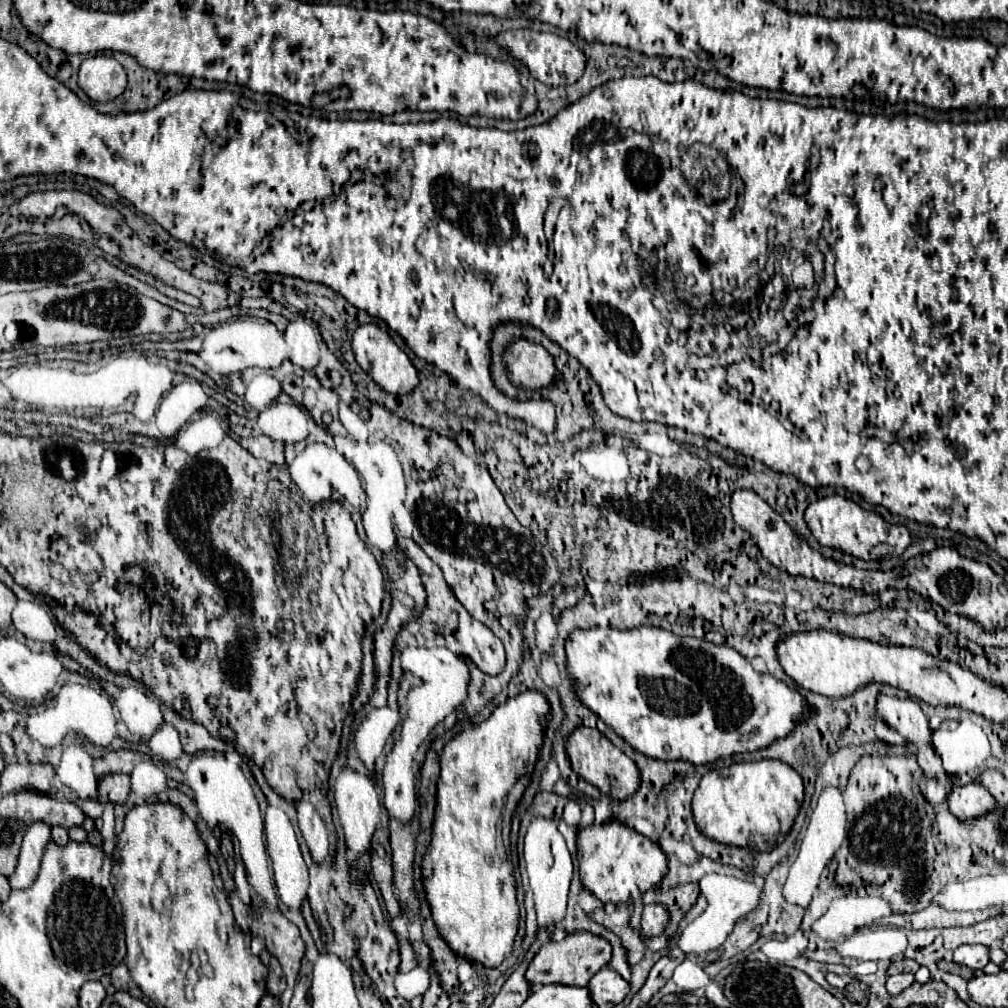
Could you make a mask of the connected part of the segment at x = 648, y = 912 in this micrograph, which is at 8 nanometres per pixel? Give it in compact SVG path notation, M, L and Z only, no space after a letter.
M645 904L641 916L641 938L655 938L667 926L667 910L661 904Z

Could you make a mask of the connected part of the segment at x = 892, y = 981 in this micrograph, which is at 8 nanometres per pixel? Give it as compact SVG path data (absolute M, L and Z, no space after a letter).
M895 974L887 978L887 992L891 996L897 996L899 992L903 992L905 988L909 988L915 982L913 974Z

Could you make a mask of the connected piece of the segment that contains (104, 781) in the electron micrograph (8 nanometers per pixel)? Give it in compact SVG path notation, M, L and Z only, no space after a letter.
M107 774L99 780L99 802L103 804L121 804L127 800L129 792L127 774Z

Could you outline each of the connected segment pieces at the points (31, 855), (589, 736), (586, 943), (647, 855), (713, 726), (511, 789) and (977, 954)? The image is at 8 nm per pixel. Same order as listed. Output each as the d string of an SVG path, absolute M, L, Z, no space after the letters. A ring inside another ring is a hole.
M35 822L27 828L27 836L23 838L19 864L15 872L9 876L9 884L13 890L29 888L39 874L41 858L45 854L47 844L51 842L51 826L45 822Z
M575 728L565 740L565 752L571 762L571 768L583 780L597 786L603 794L613 800L623 800L639 788L639 770L635 768L635 762L629 760L619 748L615 748L599 730Z
M577 932L577 934L569 934L565 936L561 942L549 942L545 944L535 958L531 960L529 968L527 968L527 982L529 984L563 984L563 986L587 986L587 982L591 980L593 974L597 974L603 964L607 964L611 958L611 946L607 940L589 934L589 932Z
M619 820L579 830L577 860L583 888L603 904L631 902L635 896L643 896L647 890L655 888L667 874L667 858L661 848Z
M577 628L567 636L563 646L571 688L581 704L631 744L633 750L649 758L709 764L723 756L767 748L773 740L785 738L795 728L795 720L803 716L803 708L807 708L797 690L771 674L755 672L751 662L737 650L699 638L675 636L663 628Z
M527 690L505 704L479 726L463 730L445 744L441 754L441 778L437 784L437 808L433 818L433 834L423 856L423 880L427 904L439 936L447 942L453 954L461 954L475 964L497 968L513 948L517 934L519 908L515 898L515 878L509 853L513 810L521 800L529 782L529 760L537 760L541 748L541 718L549 714L549 704L543 694ZM497 826L507 850L507 858L497 854Z
M963 944L955 950L953 962L969 966L973 970L983 970L989 962L989 948L983 944Z

